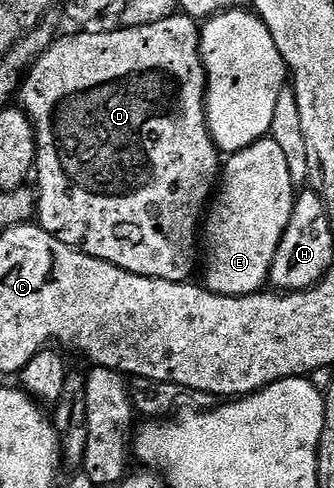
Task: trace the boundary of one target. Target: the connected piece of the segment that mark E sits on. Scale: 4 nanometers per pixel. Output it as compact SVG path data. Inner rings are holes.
M261 138L259 142L253 142L248 148L237 150L225 159L220 185L204 218L204 285L207 290L213 294L240 296L259 293L269 283L272 260L276 260L276 248L280 248L280 240L292 220L295 197L296 184L292 180L292 172L288 170L288 159L274 138Z

